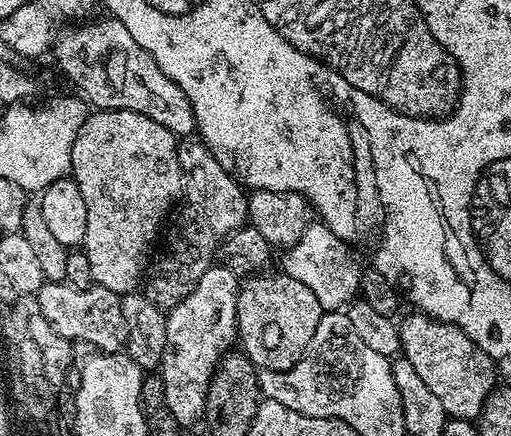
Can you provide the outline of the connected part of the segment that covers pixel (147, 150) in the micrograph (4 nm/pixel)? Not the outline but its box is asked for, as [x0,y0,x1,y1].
[70,108,183,298]

